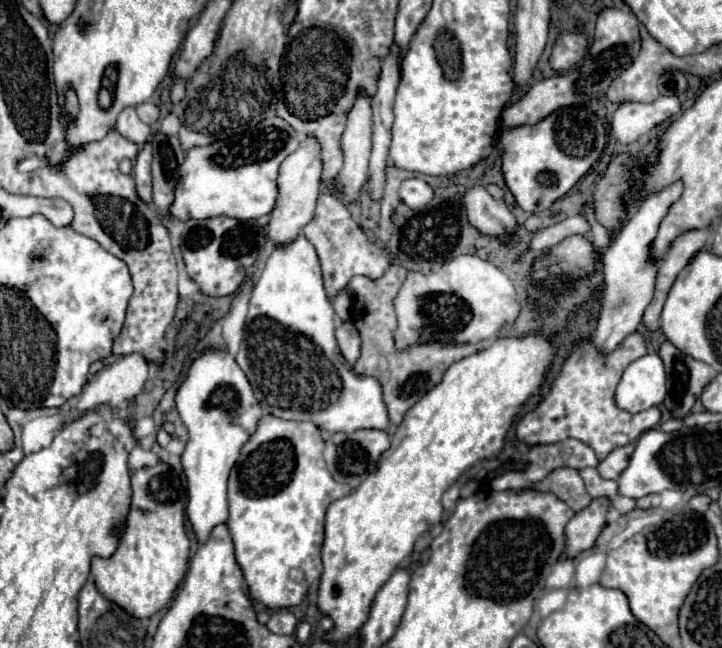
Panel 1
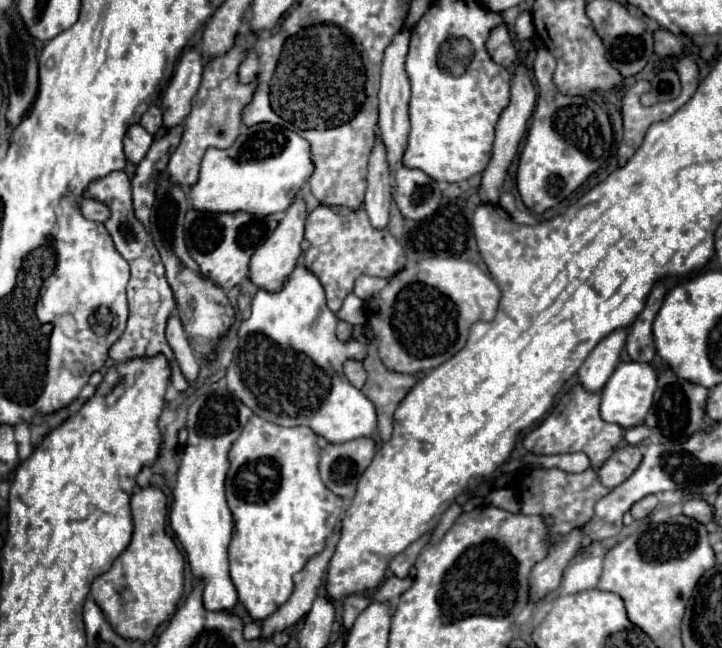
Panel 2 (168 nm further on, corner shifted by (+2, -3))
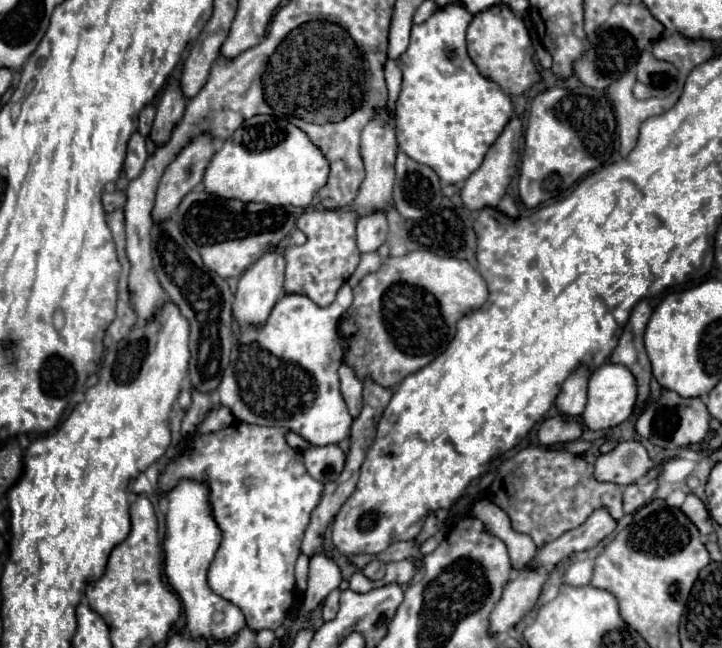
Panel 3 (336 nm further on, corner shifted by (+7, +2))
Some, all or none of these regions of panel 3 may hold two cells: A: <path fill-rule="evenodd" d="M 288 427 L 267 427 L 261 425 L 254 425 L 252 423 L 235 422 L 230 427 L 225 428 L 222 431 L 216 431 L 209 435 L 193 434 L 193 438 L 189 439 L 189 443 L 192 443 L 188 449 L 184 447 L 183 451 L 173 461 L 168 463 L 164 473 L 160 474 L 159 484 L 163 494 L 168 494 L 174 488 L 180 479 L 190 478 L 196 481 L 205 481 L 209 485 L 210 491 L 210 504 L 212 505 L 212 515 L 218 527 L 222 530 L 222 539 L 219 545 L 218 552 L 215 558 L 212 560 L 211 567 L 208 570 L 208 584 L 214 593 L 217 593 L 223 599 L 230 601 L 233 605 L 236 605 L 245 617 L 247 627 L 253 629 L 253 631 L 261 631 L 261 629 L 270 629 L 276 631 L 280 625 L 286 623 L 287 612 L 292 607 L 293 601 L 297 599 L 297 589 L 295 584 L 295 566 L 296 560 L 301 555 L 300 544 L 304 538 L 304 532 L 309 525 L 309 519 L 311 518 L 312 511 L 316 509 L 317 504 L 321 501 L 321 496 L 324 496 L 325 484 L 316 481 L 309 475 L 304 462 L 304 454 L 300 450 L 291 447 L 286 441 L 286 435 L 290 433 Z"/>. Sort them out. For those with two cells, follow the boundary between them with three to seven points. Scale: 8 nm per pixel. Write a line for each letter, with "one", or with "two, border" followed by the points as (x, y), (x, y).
A: one

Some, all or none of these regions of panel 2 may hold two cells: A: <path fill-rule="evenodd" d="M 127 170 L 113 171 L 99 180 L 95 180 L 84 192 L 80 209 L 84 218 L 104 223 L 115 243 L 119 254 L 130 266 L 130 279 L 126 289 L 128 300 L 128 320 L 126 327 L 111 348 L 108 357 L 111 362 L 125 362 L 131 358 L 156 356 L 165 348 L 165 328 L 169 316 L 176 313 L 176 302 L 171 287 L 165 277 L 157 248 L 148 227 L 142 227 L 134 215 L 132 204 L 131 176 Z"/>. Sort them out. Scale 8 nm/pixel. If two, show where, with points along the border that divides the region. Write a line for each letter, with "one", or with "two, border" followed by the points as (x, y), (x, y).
A: two, border (84, 197), (95, 197), (109, 208), (109, 217), (104, 223)

